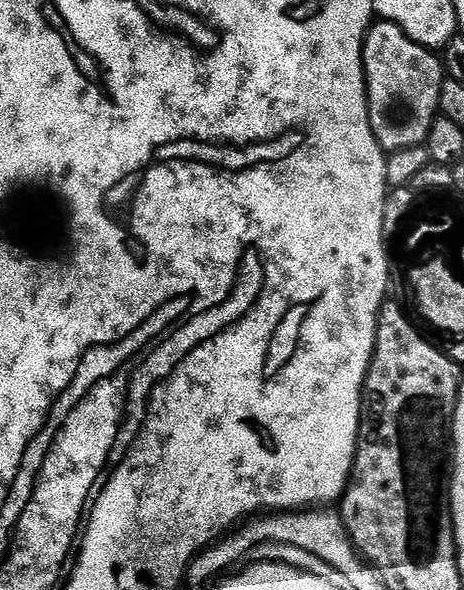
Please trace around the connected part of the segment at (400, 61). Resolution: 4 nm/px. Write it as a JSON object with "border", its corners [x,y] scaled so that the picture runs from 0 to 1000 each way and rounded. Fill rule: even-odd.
{"border":[[[810,36],[782,68],[782,131],[791,141],[791,188],[800,198],[800,222],[819,254],[841,258],[864,251],[909,247],[925,231],[925,217],[946,193],[950,142],[959,137],[955,100],[940,86],[899,75],[856,41]]]}

